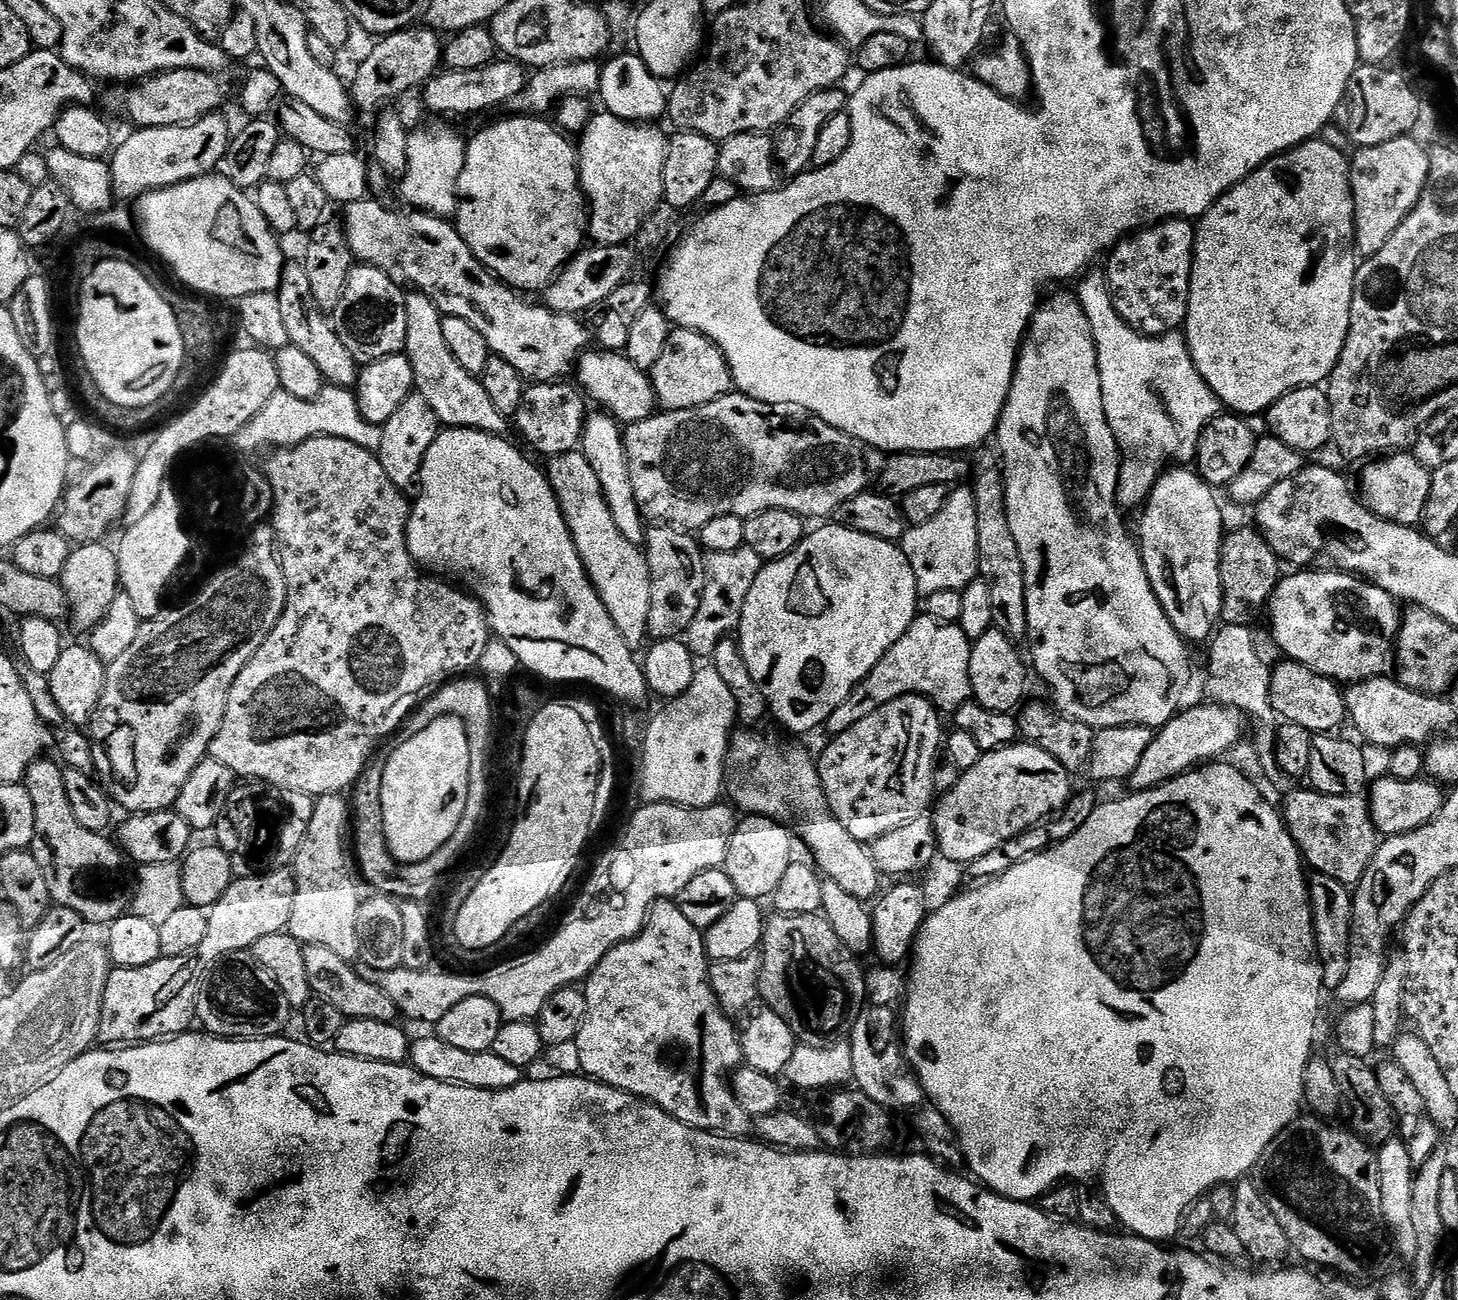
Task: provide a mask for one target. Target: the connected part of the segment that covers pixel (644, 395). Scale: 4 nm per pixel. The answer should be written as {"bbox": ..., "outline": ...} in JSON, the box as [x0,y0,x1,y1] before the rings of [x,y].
{"bbox":[574,351,658,426],"outline":[[[592,351],[583,352],[574,369],[574,376],[577,376],[575,379],[586,393],[587,399],[591,403],[593,400],[594,403],[601,404],[599,407],[605,413],[611,414],[624,426],[653,416],[658,405],[651,375],[638,370],[638,366],[634,366],[634,362],[630,362],[630,358],[623,352]]]}

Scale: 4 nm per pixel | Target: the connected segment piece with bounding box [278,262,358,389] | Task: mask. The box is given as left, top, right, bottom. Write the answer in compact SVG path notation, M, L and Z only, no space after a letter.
M285 263L282 278L280 279L278 295L282 302L282 322L286 322L286 334L288 335L289 345L294 345L306 353L307 357L318 366L323 379L329 385L351 389L356 383L358 361L355 356L350 354L350 350L346 350L346 346L342 346L342 338L338 338L331 319L318 306L318 298L314 298L314 290L310 290L310 278L306 274L303 263Z

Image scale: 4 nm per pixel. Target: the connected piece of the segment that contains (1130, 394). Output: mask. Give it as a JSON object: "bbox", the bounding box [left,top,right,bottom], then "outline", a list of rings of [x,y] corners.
{"bbox":[1074,270,1221,509],"outline":[[[1088,270],[1079,277],[1080,289],[1074,295],[1079,300],[1090,322],[1090,334],[1094,338],[1098,374],[1102,382],[1102,406],[1110,422],[1110,430],[1120,447],[1120,477],[1116,491],[1117,504],[1121,509],[1141,507],[1154,490],[1158,478],[1169,466],[1177,462],[1195,461],[1198,438],[1202,430],[1214,417],[1221,415],[1220,399],[1198,374],[1194,358],[1188,349],[1188,338],[1183,331],[1165,332],[1163,336],[1146,336],[1135,332],[1114,310],[1112,296],[1108,293],[1108,278],[1103,271]]]}

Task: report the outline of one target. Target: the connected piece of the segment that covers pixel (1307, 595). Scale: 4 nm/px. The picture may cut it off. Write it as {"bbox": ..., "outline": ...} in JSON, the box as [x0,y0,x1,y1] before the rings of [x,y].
{"bbox":[1266,570,1402,682],"outline":[[[1296,570],[1293,576],[1285,575],[1268,602],[1266,612],[1272,615],[1270,631],[1281,653],[1287,659],[1297,660],[1337,682],[1369,680],[1385,675],[1390,668],[1396,636],[1400,633],[1402,612],[1397,601],[1386,590],[1365,582],[1359,576],[1339,570],[1312,571],[1316,570]]]}

